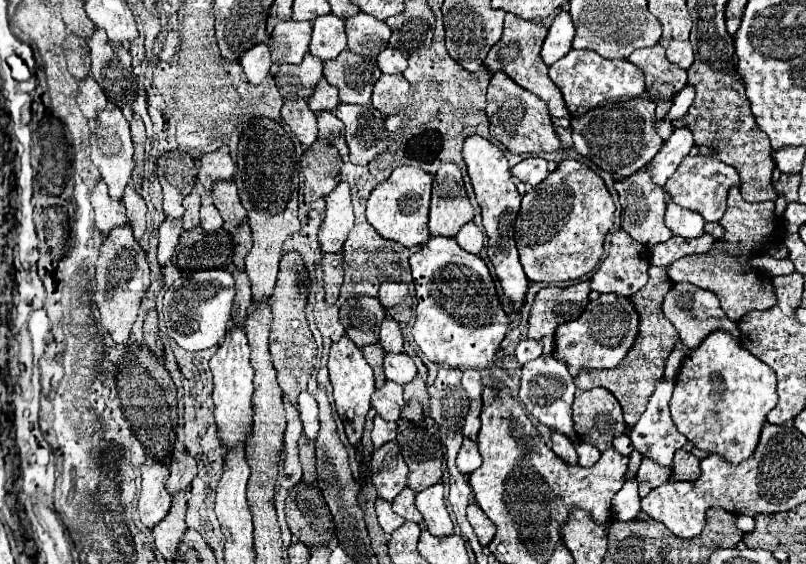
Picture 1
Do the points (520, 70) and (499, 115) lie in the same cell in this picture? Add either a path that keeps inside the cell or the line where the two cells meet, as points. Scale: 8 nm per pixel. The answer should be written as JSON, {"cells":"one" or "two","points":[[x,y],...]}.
{"cells":"two","points":[[491,73],[504,72],[518,86],[522,86],[522,88],[538,96],[540,100],[547,103],[551,117]]}

